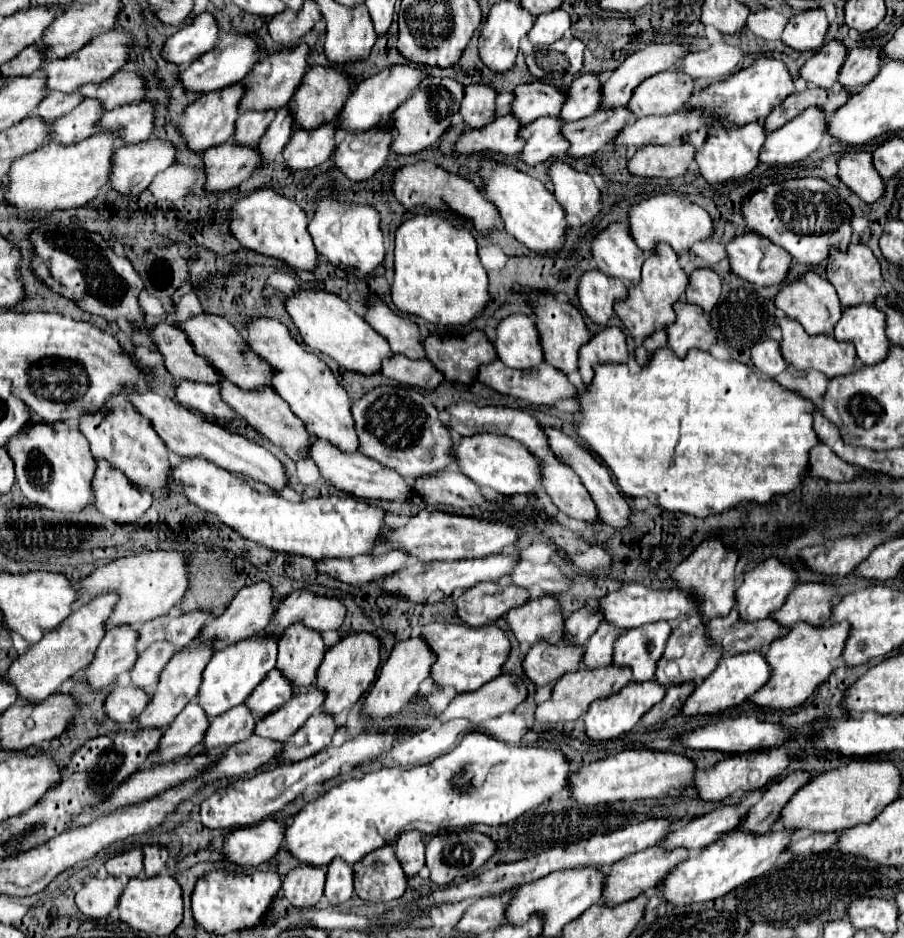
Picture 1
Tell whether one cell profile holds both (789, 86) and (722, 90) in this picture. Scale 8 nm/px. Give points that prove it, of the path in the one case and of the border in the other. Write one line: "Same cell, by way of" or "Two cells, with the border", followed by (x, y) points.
Same cell, by way of (751, 87), (739, 83)

